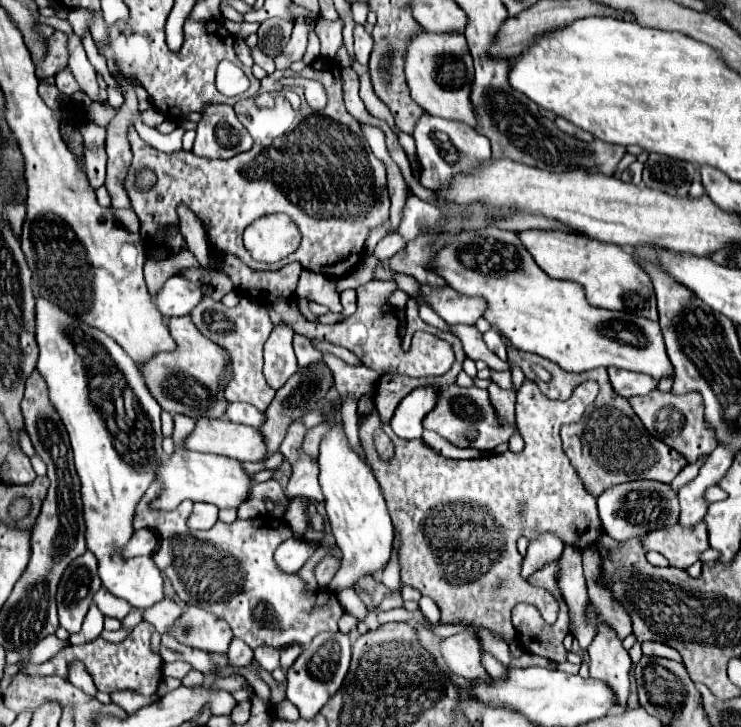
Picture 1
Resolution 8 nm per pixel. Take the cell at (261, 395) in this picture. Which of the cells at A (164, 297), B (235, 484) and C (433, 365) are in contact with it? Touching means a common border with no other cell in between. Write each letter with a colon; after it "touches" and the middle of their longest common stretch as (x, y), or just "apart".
A: touches (197, 305)
B: apart
C: touches (269, 316)

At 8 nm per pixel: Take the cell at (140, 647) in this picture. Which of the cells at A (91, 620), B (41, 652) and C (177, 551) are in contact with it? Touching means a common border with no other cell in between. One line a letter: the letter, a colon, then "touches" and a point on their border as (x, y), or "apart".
A: touches (84, 642)
B: touches (49, 659)
C: apart

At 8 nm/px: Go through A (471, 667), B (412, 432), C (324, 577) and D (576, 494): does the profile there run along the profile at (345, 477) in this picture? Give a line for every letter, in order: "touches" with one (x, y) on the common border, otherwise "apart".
A: apart
B: apart
C: touches (336, 572)
D: touches (382, 494)

